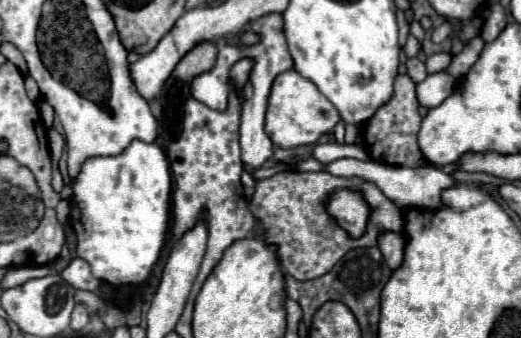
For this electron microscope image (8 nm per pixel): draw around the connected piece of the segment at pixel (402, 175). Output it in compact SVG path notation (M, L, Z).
M339 158L333 160L331 164L325 164L325 170L333 176L341 176L341 178L361 178L361 180L371 180L373 184L377 184L381 188L381 192L395 202L399 208L407 206L407 208L425 208L425 210L435 210L441 208L441 194L443 190L451 188L457 184L457 180L451 174L445 174L443 170L425 166L425 168L403 168L403 166L389 166L389 164L381 164L375 160L355 160L355 158Z

